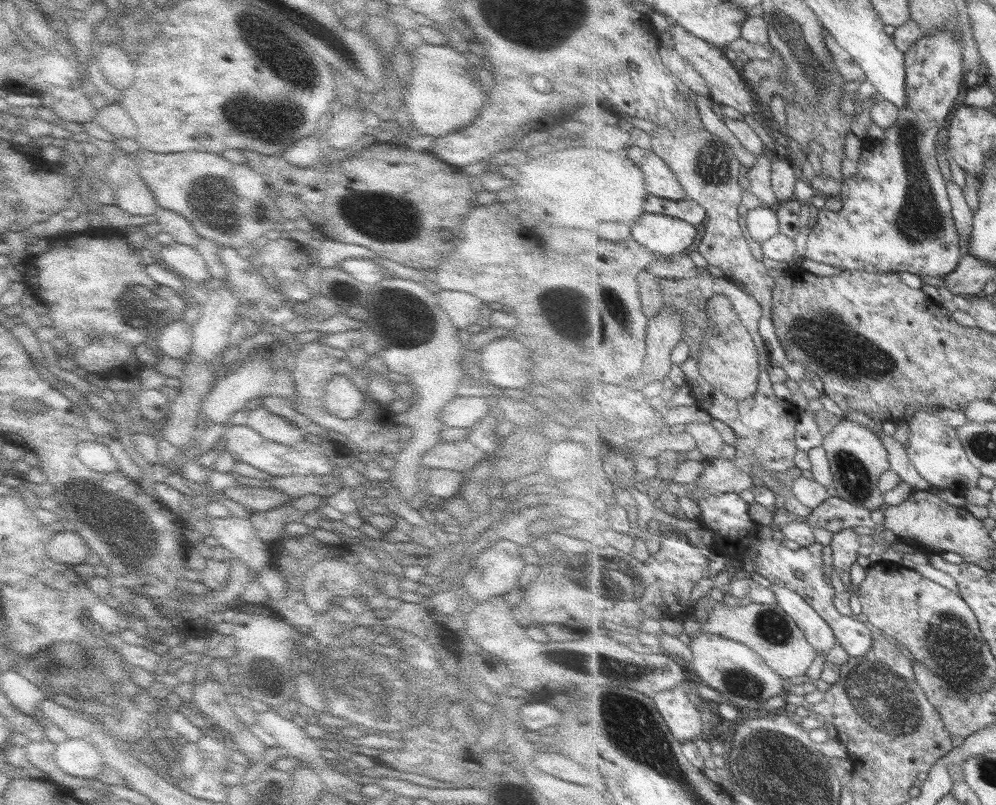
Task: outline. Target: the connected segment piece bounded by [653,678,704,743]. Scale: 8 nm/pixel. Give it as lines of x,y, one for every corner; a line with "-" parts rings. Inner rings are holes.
692,678
673,690
655,694
653,699
660,714
666,719
671,731
680,741
689,742
702,738
704,716
702,710
692,702
689,692
697,692

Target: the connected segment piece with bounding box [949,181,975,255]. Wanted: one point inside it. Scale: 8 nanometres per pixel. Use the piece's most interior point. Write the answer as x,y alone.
964,215

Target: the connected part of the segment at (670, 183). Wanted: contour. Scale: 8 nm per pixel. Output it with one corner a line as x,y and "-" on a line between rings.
632,146
628,156
643,168
647,176
647,190
653,196
669,200
687,200
686,190
675,171
652,150

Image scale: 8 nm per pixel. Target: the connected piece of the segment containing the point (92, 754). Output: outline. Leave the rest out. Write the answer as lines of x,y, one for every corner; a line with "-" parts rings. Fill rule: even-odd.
66,740
58,744
56,760
66,774
78,778
94,778
104,766
102,754
86,740

